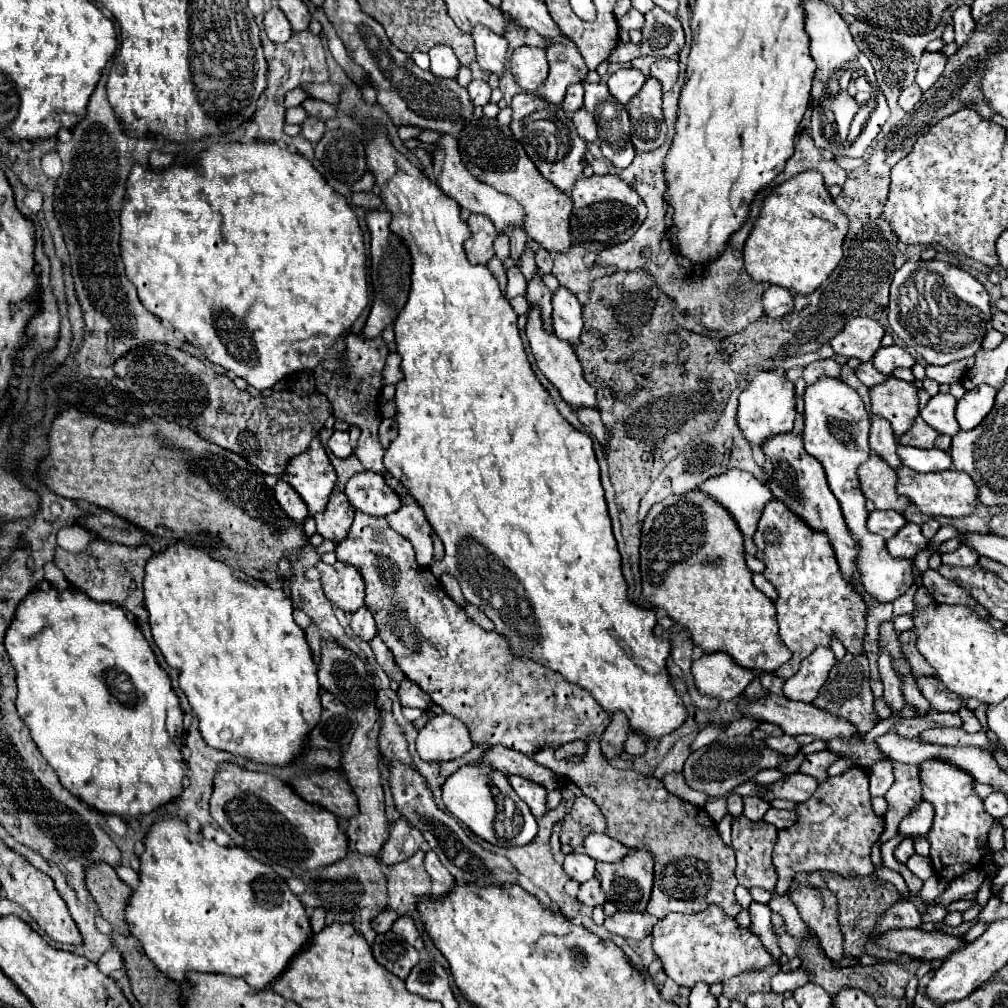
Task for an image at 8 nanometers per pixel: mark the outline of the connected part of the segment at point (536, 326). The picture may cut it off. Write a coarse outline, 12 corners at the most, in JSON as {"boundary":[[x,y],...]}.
{"boundary":[[530,308],[526,336],[540,372],[566,404],[598,408],[576,352],[544,332]]}

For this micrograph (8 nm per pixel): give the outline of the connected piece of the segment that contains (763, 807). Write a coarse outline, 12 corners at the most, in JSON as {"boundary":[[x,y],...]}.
{"boundary":[[758,796],[744,798],[744,816],[748,820],[762,820],[770,808]]}

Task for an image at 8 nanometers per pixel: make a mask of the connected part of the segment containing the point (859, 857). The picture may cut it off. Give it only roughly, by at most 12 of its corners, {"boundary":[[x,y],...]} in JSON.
{"boundary":[[852,766],[778,832],[778,894],[796,874],[872,874],[884,832]]}

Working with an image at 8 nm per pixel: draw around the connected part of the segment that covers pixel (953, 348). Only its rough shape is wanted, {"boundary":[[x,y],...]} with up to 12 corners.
{"boundary":[[908,260],[890,328],[928,364],[982,348],[984,286],[946,262]]}

